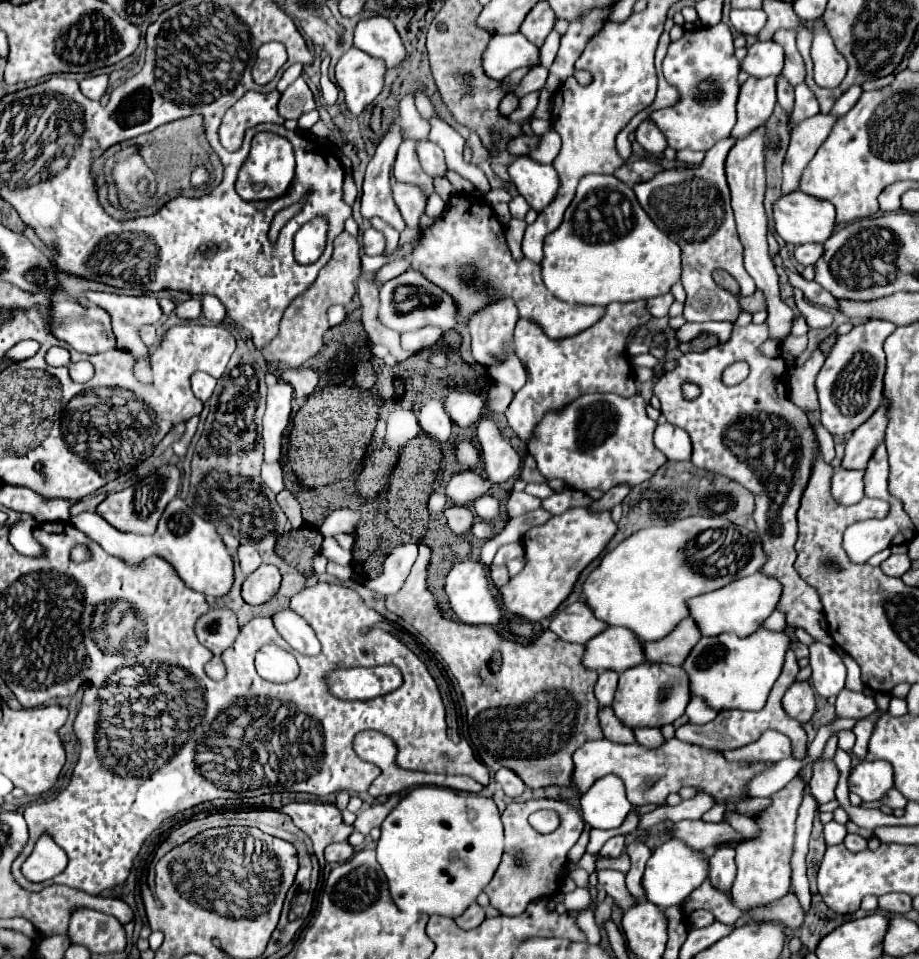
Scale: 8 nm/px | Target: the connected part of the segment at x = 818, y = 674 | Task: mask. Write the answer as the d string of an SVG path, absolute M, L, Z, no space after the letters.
M815 641L811 647L811 683L821 697L837 695L845 685L845 665L833 647Z

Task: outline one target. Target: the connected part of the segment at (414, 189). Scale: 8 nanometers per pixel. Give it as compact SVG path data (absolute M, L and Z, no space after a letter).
M395 183L393 185L393 197L397 207L401 209L401 215L407 221L407 227L417 229L421 215L425 213L427 205L427 195L421 193L419 185L413 183Z

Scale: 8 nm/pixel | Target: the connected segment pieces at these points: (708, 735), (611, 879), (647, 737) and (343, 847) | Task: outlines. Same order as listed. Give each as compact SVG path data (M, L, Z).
M787 651L787 657L785 657L785 665L783 665L783 673L779 675L779 679L775 681L773 689L771 689L771 695L767 699L767 705L759 711L735 711L737 717L731 717L731 711L721 711L711 723L707 725L693 725L693 723L685 723L677 729L675 737L681 739L681 741L689 741L689 743L695 743L695 745L701 745L701 747L707 747L707 749L717 749L717 751L727 751L727 749L737 749L737 747L743 747L751 741L757 741L757 737L761 737L763 731L767 729L775 729L775 731L781 731L785 733L791 743L793 743L793 755L795 757L803 757L805 755L805 749L807 749L807 735L805 735L805 729L803 729L803 723L799 721L793 721L793 717L789 717L785 711L783 711L783 705L781 705L781 699L783 699L783 693L787 691L787 687L795 681L799 673L799 665L797 665L797 659L795 659L795 653L793 651Z
M597 869L597 879L599 879L599 885L607 891L607 895L611 895L621 907L631 907L631 905L637 903L627 893L627 889L625 889L625 875L621 871Z
M637 727L637 729L633 729L633 733L635 733L637 743L641 743L649 749L659 747L665 741L661 735L661 729L657 729L657 727Z
M347 841L331 843L325 849L325 859L327 859L327 863L345 863L351 859L353 853L355 853L355 849Z

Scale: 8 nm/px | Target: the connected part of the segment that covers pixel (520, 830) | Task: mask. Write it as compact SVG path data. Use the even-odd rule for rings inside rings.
M531 799L525 803L509 803L501 815L501 821L505 827L505 853L491 883L485 887L485 893L489 895L491 905L499 909L503 915L521 915L533 899L551 897L559 891L561 883L559 871L565 867L567 853L577 843L583 831L583 821L569 803L553 799ZM539 809L551 809L559 815L561 825L553 833L543 835L529 825L527 821L529 815Z

